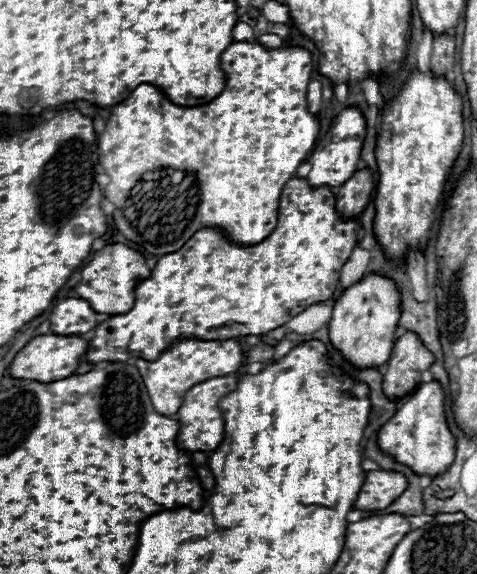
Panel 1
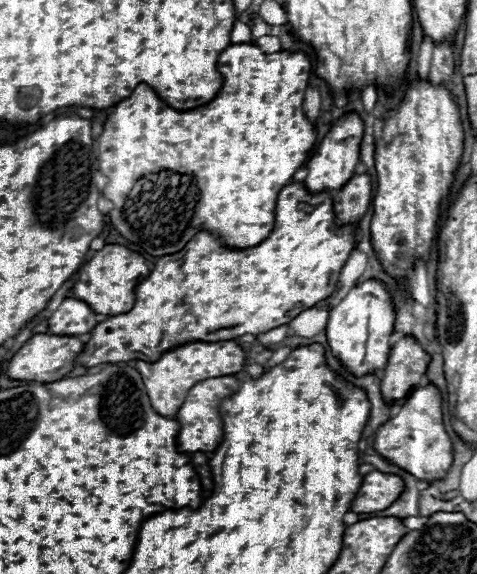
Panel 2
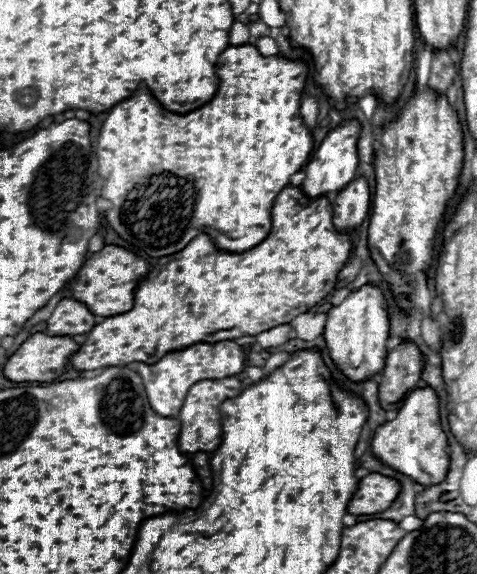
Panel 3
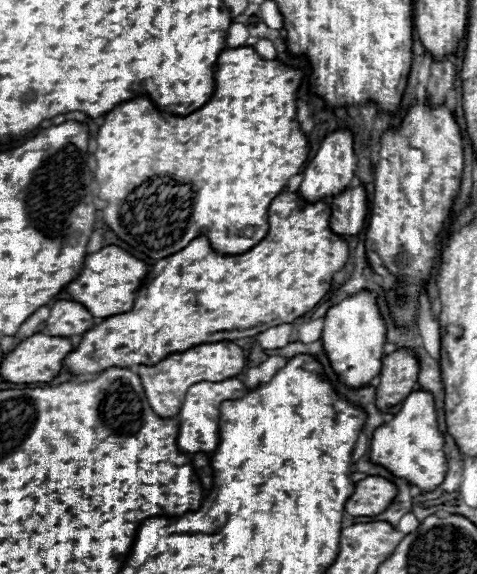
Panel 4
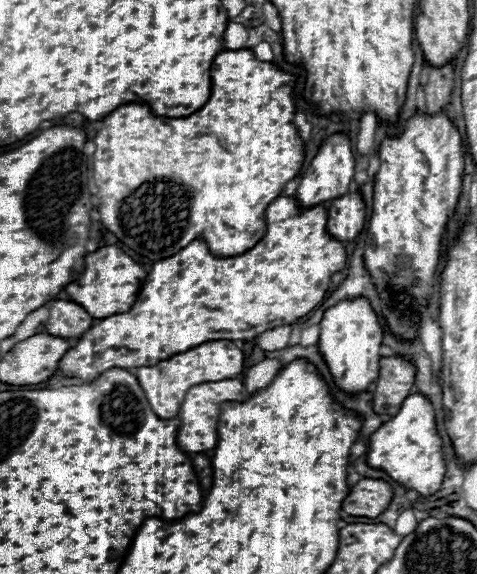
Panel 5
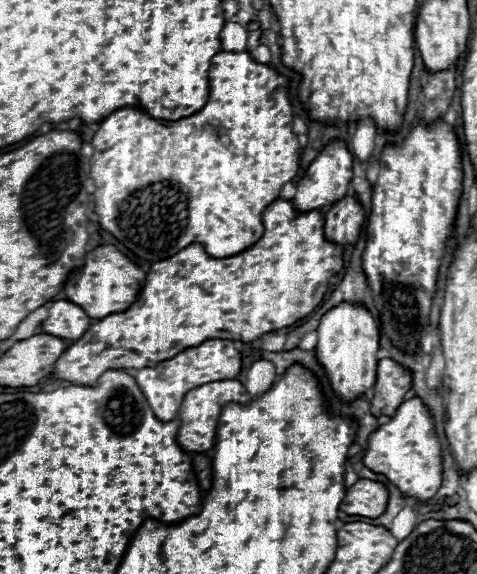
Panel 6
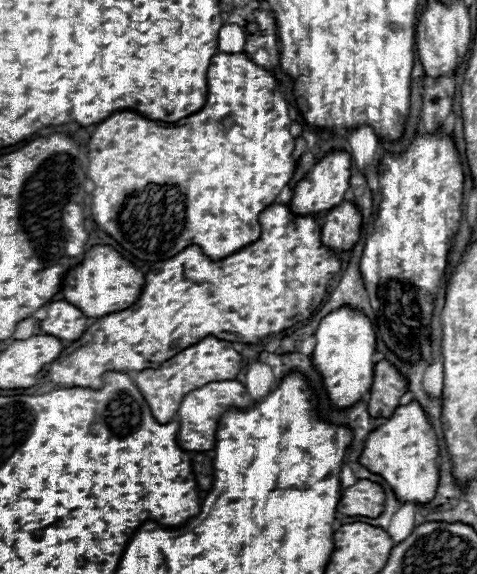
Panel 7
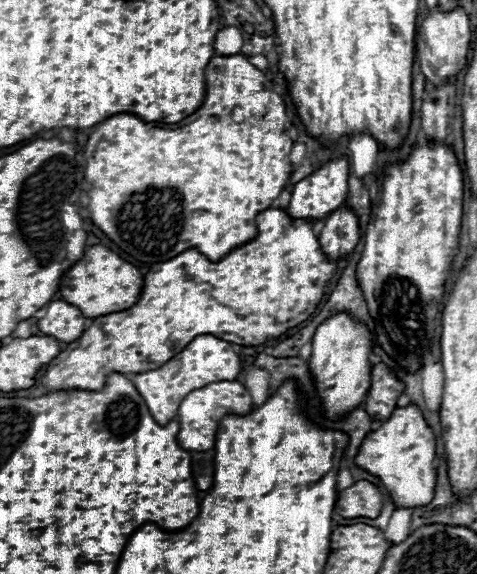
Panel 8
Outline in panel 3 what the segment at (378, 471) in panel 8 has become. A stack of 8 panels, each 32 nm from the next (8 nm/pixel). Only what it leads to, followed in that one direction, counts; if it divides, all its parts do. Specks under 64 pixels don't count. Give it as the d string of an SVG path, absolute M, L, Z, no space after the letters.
M426 386L410 392L398 412L398 416L382 426L378 426L374 440L372 440L372 452L388 466L400 470L402 474L414 478L418 484L424 484L426 488L430 484L438 484L438 480L446 478L450 456L446 452L448 448L448 436L442 430L440 424L440 404L438 394Z

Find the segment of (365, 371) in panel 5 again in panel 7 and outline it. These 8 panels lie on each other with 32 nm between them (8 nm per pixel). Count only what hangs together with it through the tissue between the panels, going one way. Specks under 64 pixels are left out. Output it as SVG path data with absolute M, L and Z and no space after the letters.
M342 306L328 316L322 318L320 326L316 328L316 346L312 352L314 366L320 372L330 404L336 408L348 408L360 398L368 396L374 380L374 366L376 362L372 356L376 354L376 330L372 320L360 312L352 310L350 306Z

